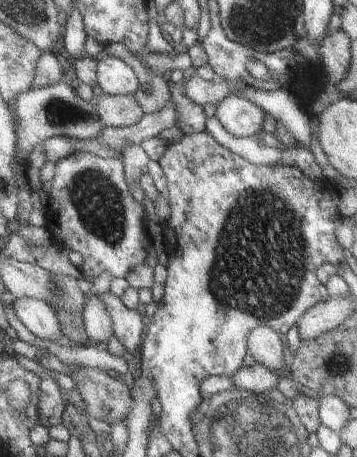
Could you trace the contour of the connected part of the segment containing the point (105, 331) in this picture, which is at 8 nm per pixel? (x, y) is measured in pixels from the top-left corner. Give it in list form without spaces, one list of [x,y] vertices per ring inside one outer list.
[[[95,294],[82,304],[81,320],[87,339],[97,346],[105,346],[113,335],[111,320],[104,304]]]

